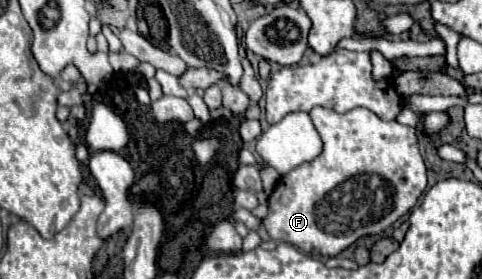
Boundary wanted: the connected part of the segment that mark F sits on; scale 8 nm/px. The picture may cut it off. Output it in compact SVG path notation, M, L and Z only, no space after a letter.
M318 106L310 116L324 142L324 152L314 162L298 166L298 170L280 178L268 200L270 212L262 222L272 240L292 244L310 256L332 258L352 246L358 238L380 236L396 220L408 214L426 190L426 166L416 146L416 132L410 126L398 124L396 120L384 122L374 112L362 108L340 114Z

